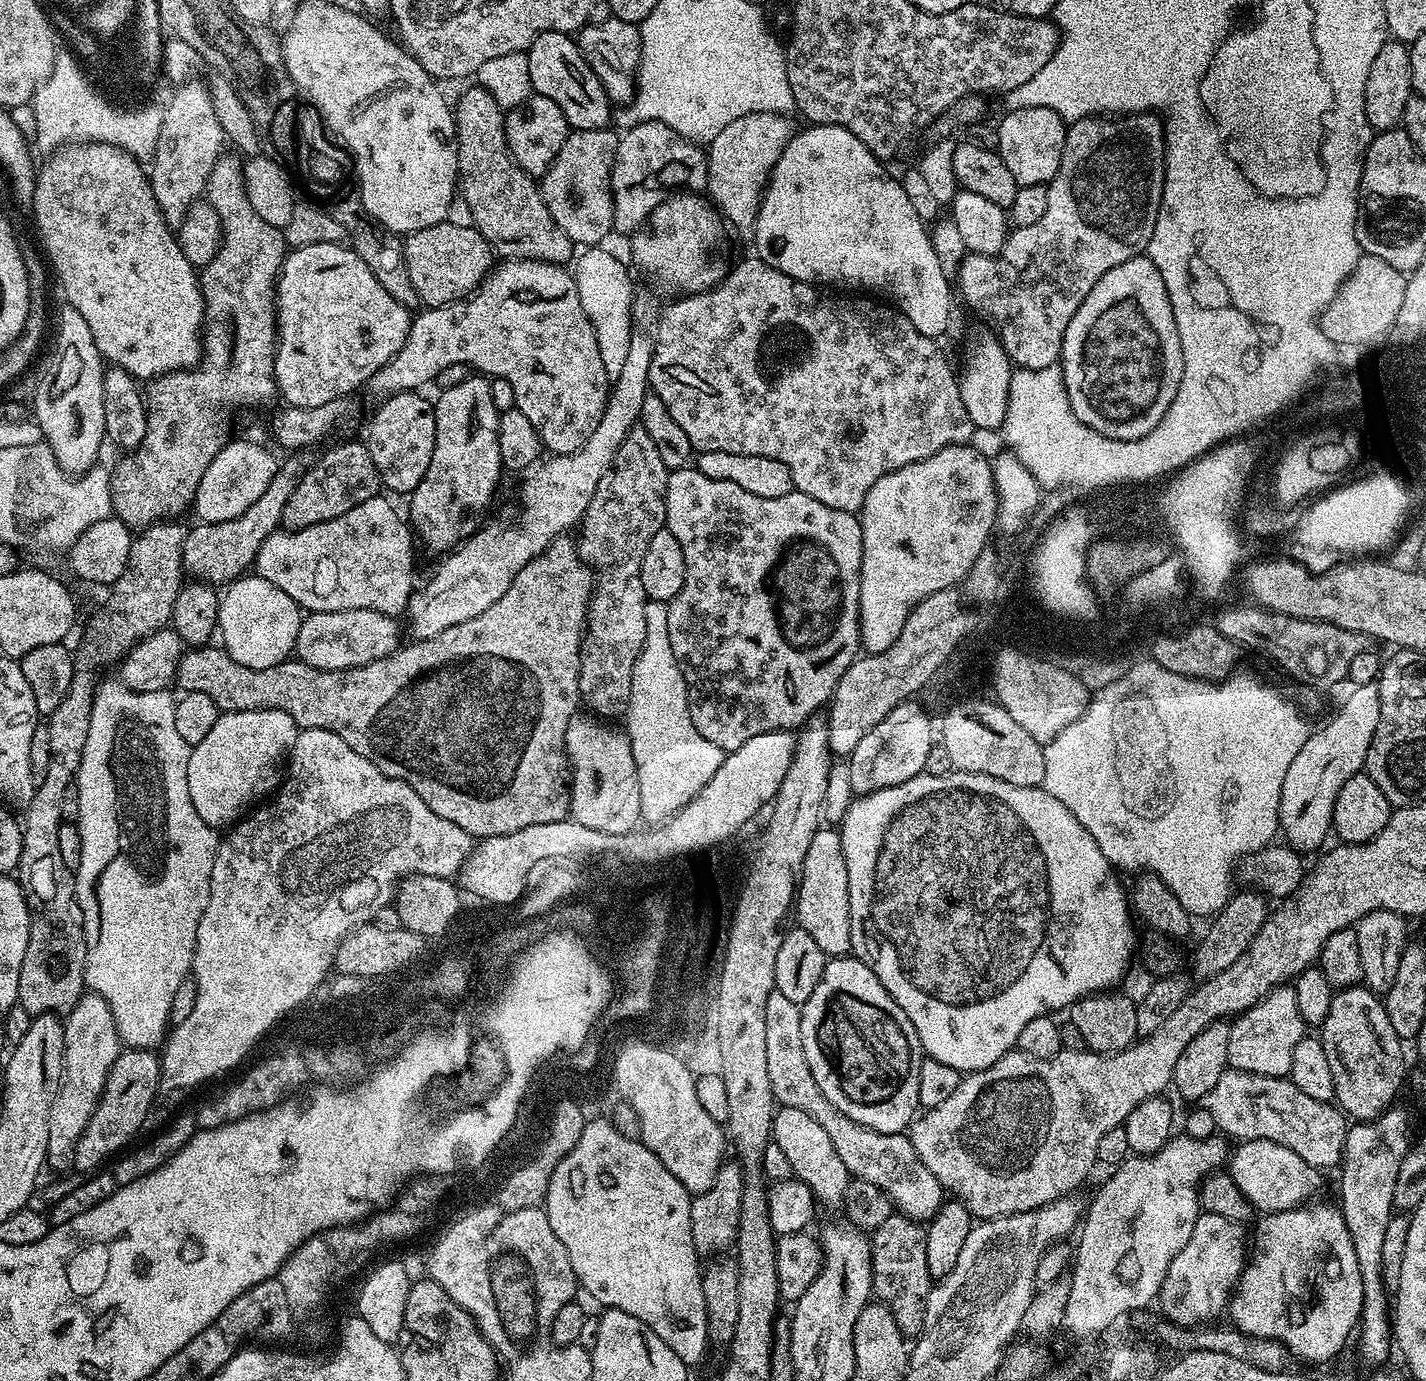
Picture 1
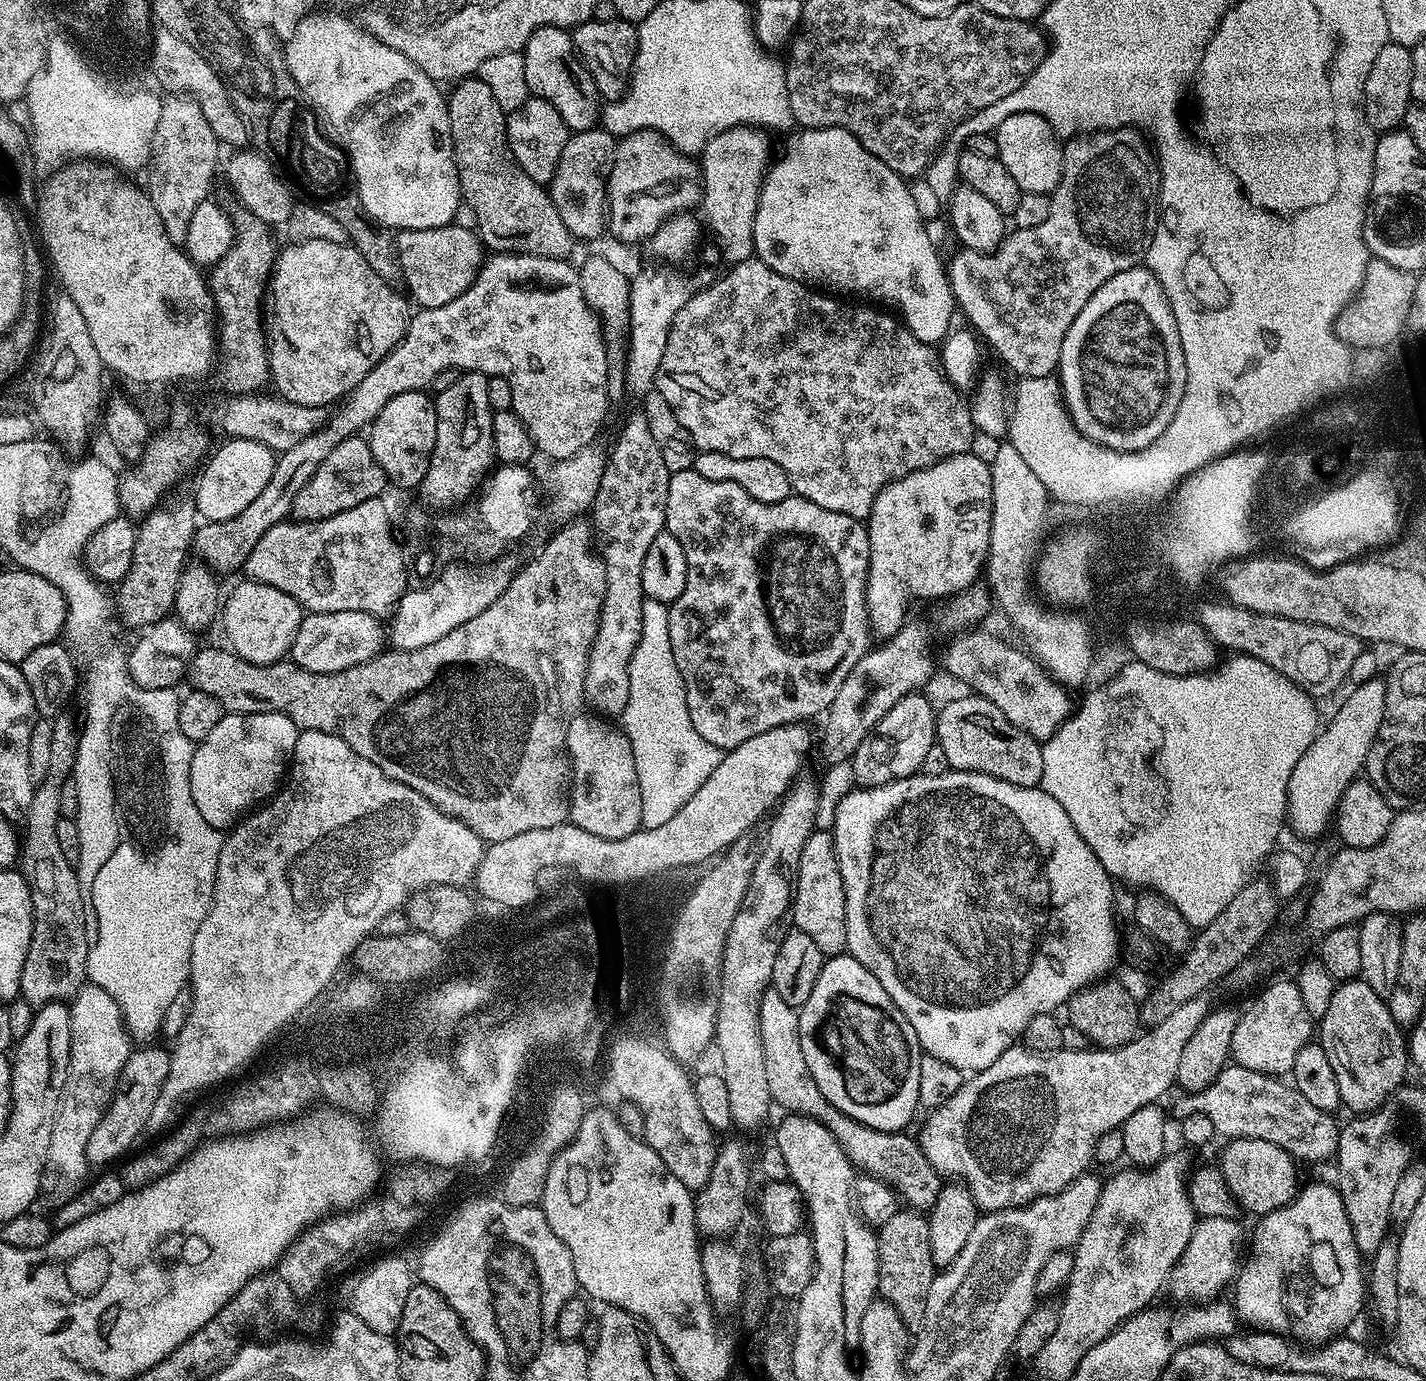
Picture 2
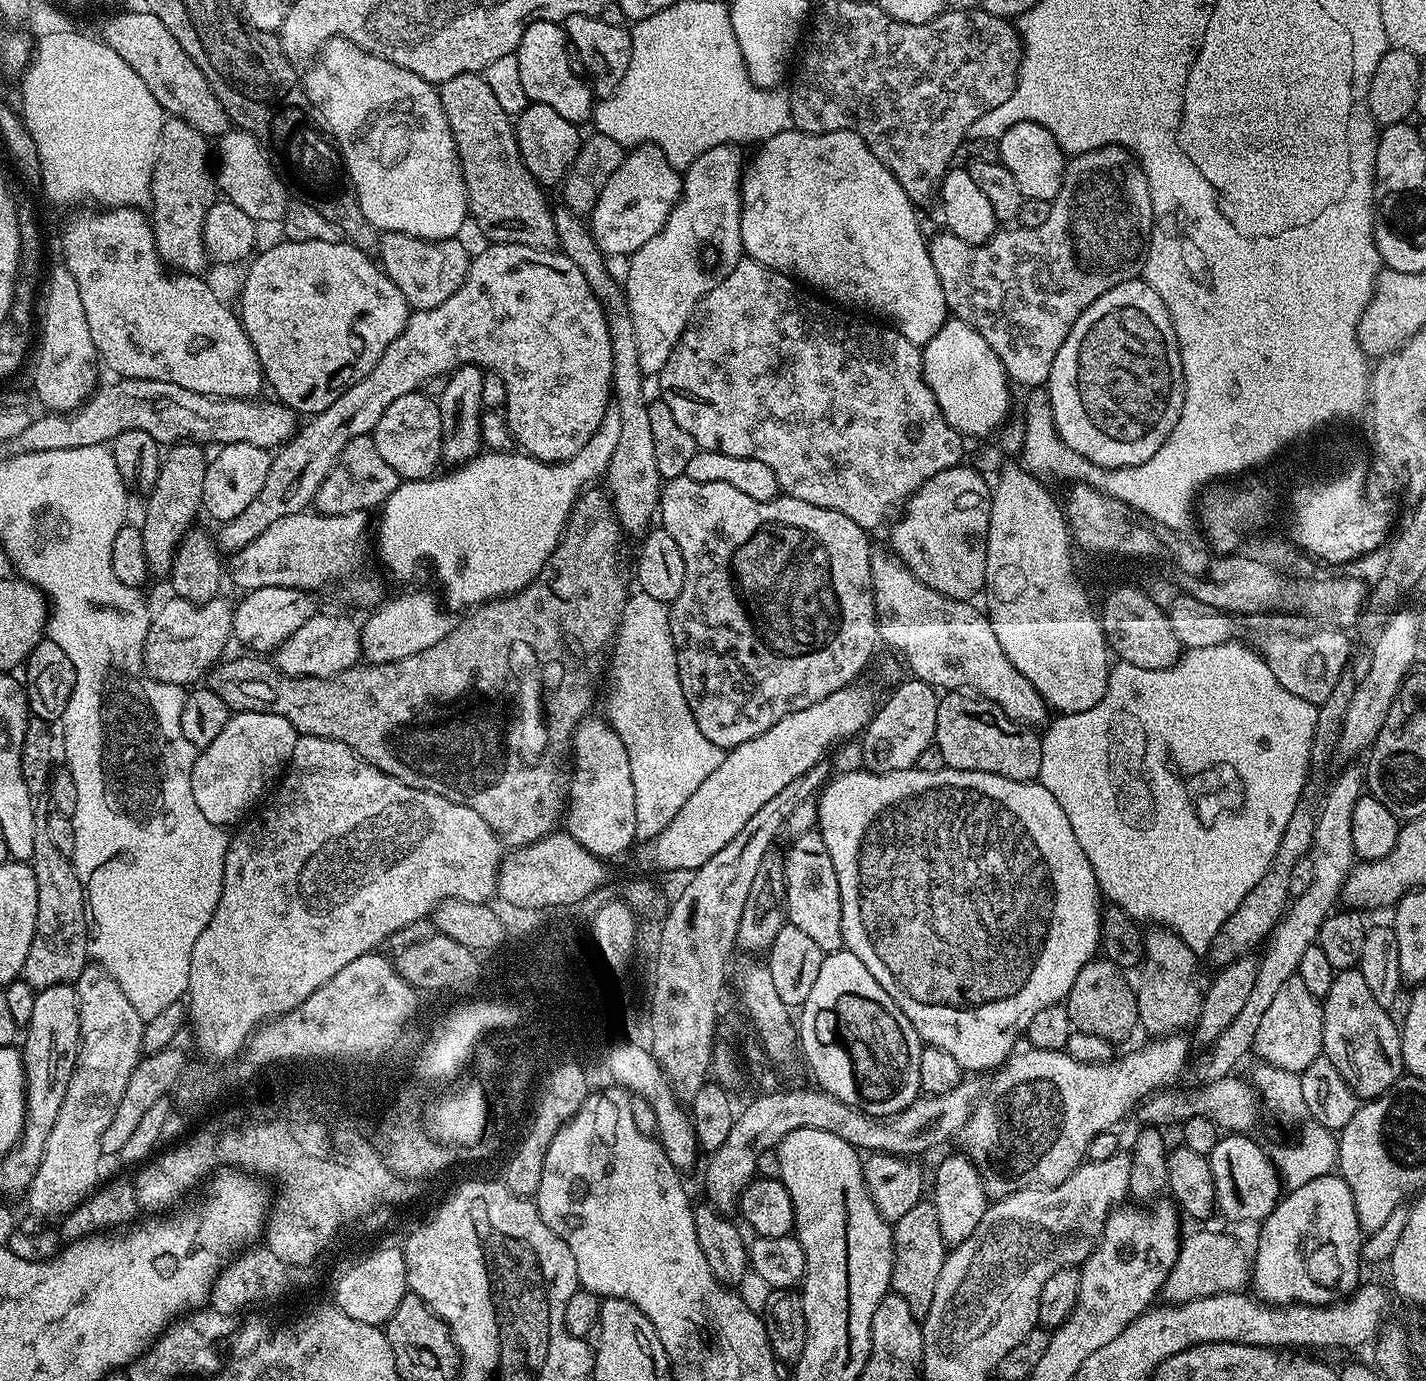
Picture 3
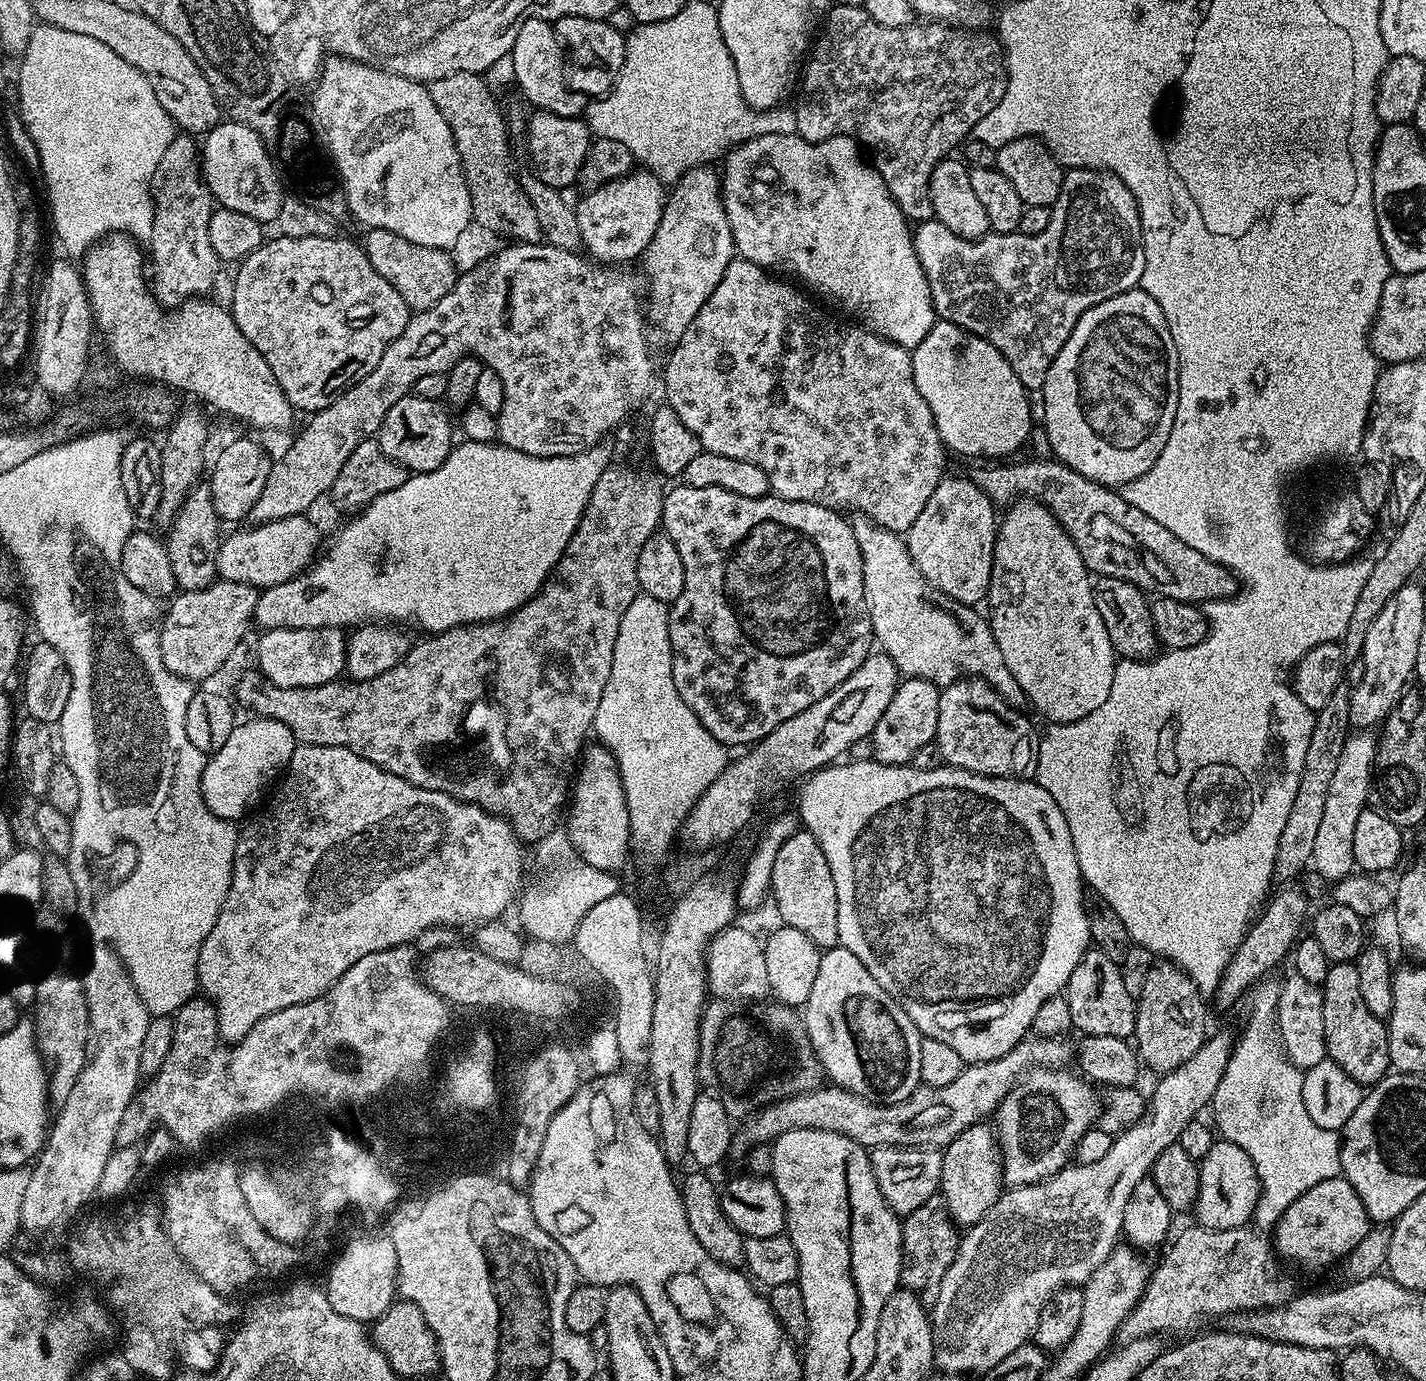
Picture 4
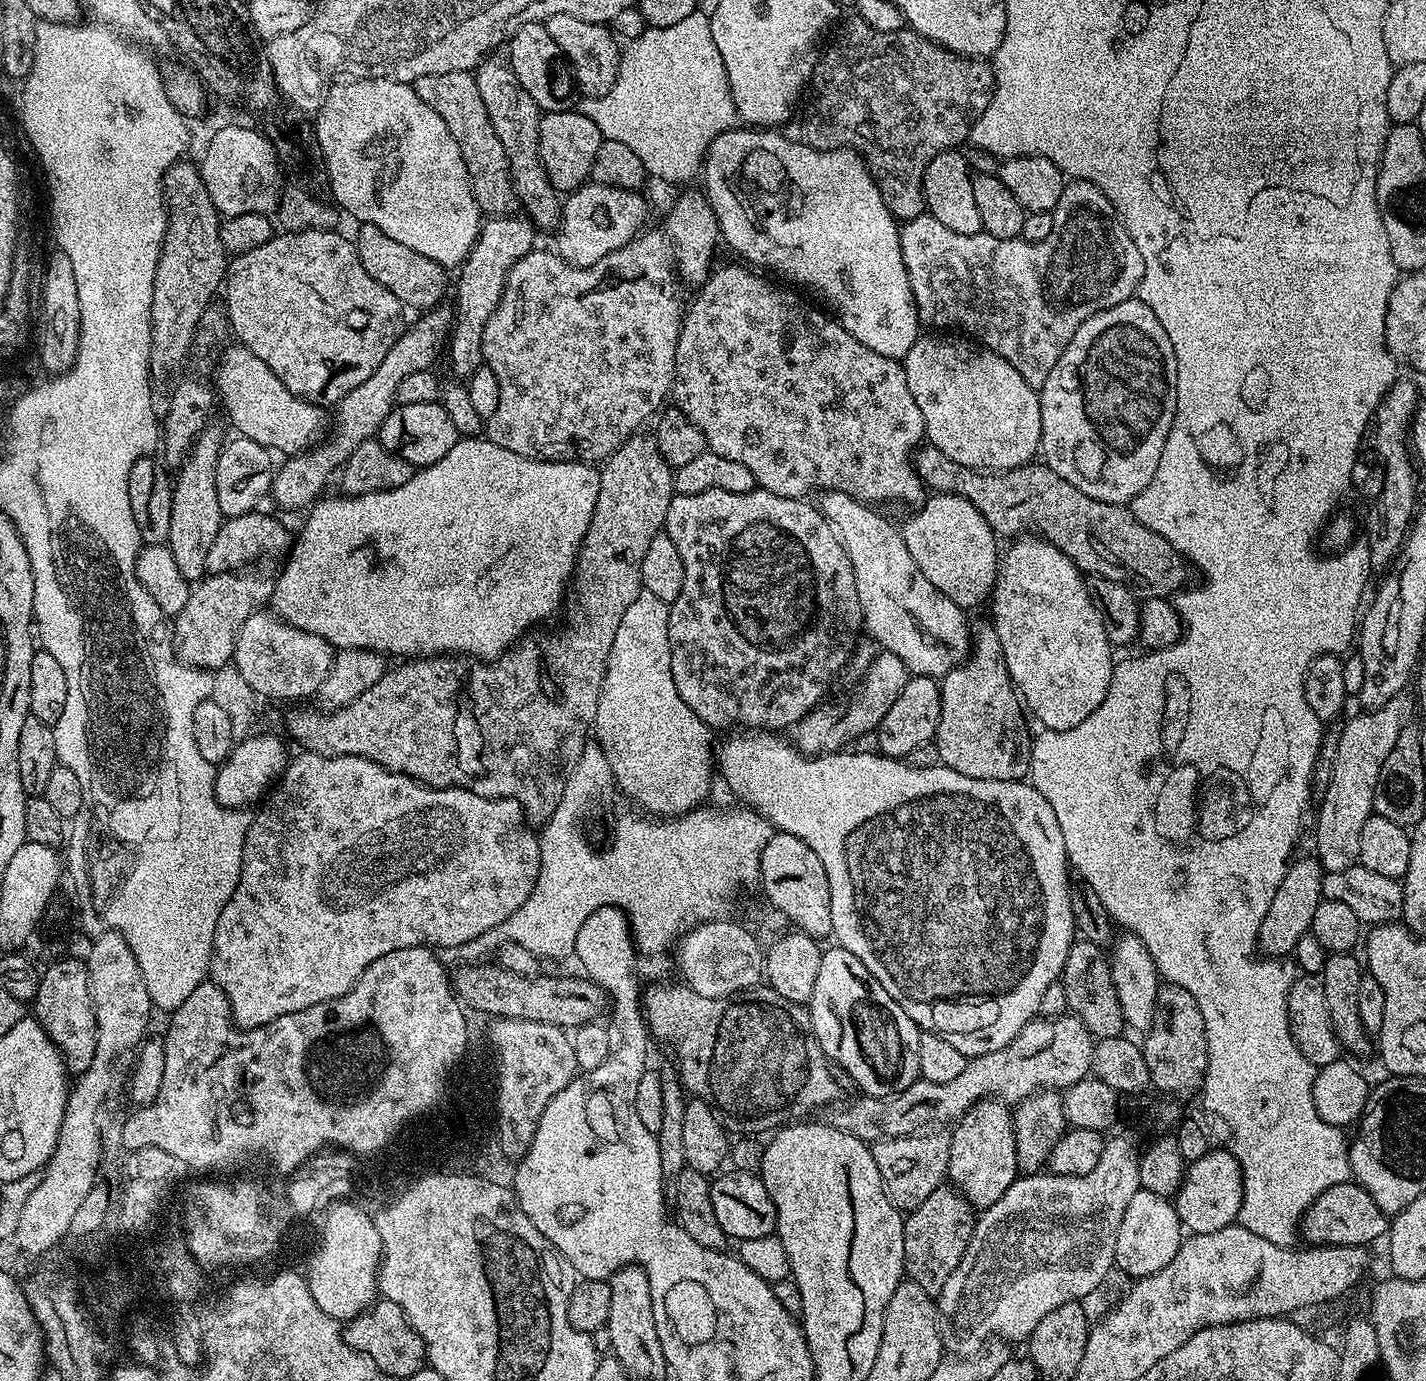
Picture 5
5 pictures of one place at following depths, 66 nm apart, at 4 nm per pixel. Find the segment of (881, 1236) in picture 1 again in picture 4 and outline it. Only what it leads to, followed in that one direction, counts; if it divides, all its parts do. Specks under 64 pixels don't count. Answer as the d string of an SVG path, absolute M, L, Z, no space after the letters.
M937 1194L931 1196L918 1210L902 1220L902 1270L900 1283L919 1296L925 1306L930 1306L938 1298L938 1290L942 1286L942 1278L946 1278L946 1270L950 1270L950 1262L960 1252L960 1242L954 1242L954 1234L950 1234L950 1221L946 1220L948 1208L944 1197Z

